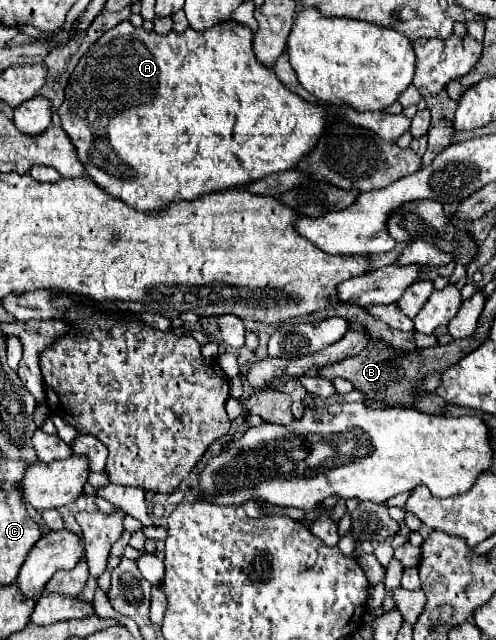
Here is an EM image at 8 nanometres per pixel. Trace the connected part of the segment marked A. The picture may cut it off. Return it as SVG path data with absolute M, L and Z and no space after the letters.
M129 20L117 24L115 28L105 32L75 66L75 70L67 82L67 88L65 88L65 102L59 108L59 118L61 118L61 128L67 132L71 144L75 146L77 158L79 158L79 162L83 162L83 168L89 174L89 178L101 190L123 200L127 206L131 206L139 212L151 212L151 214L159 214L159 212L167 210L169 204L175 204L175 202L193 202L205 194L225 192L231 188L247 186L247 184L267 178L271 174L293 170L307 154L311 154L311 150L315 150L315 142L319 142L319 138L323 136L323 130L327 130L331 126L331 122L371 130L377 136L381 136L385 142L391 142L391 144L397 142L397 138L409 128L409 122L411 122L403 114L391 116L385 112L357 112L357 110L351 110L351 106L343 106L343 104L341 106L331 106L331 104L321 104L321 102L311 104L311 102L299 98L297 94L287 90L279 82L279 78L275 78L273 68L257 62L255 52L253 52L253 30L237 24L235 20L215 24L203 32L187 28L183 34L169 32L167 36L159 36L155 32L145 32L143 28L135 28Z

